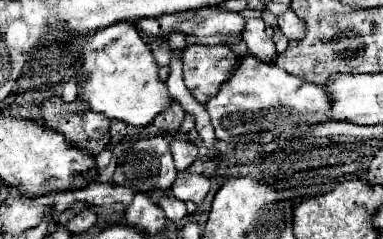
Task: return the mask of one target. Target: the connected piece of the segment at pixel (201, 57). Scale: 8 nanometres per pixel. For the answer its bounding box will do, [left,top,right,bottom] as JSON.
[184,44,238,102]

